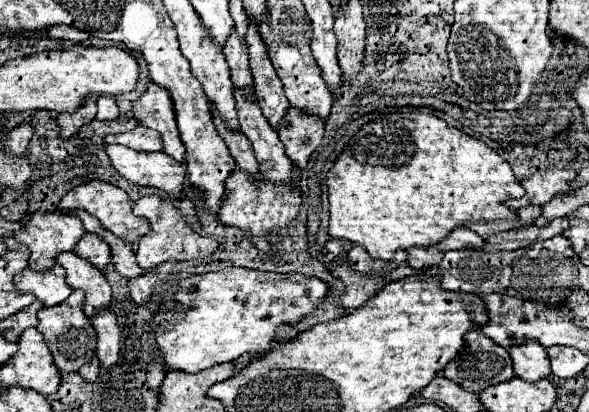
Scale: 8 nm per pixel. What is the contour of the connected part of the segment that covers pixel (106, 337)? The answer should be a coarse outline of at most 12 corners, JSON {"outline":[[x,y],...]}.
{"outline":[[113,312],[97,314],[97,358],[103,370],[117,364],[121,332]]}

